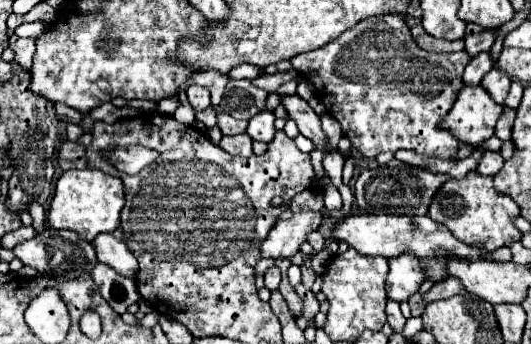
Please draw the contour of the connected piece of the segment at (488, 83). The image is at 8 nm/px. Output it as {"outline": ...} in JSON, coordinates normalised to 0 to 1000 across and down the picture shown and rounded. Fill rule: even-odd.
{"outline":[[[925,201],[917,212],[917,224],[910,224],[906,247],[917,259],[917,270],[928,282],[932,299],[947,305],[951,288],[955,288],[955,270],[959,270],[959,247],[962,247],[962,230],[944,206],[944,201]]]}

